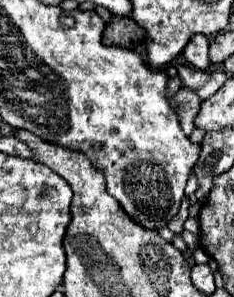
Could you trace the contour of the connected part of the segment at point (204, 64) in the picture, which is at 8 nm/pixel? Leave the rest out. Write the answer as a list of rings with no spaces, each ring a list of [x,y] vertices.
[[[194,35],[194,39],[188,43],[188,47],[184,49],[184,57],[190,65],[194,65],[196,69],[208,69],[210,67],[210,59],[208,59],[208,47],[210,47],[210,39],[206,35]]]

